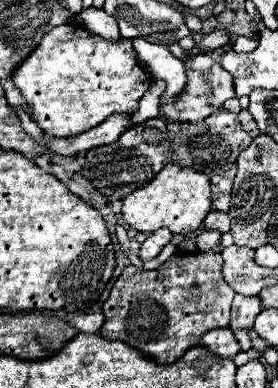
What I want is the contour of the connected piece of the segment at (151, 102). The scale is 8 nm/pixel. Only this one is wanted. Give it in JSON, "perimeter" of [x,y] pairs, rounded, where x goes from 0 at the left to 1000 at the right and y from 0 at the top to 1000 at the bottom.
{"perimeter":[[[550,206],[550,222],[529,232],[529,242],[507,253],[500,263],[500,289],[478,294],[471,320],[507,320],[536,304],[565,304],[572,299],[572,253],[594,237],[594,211],[579,206]]]}

